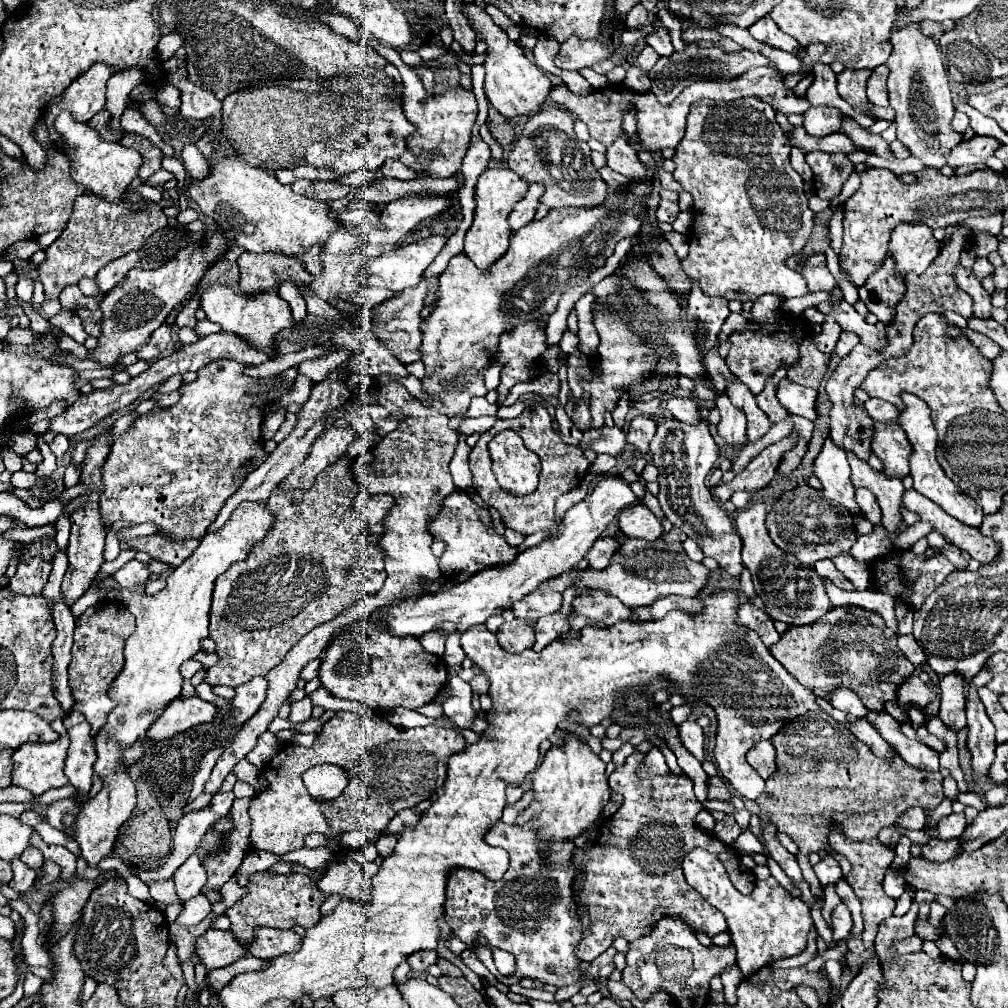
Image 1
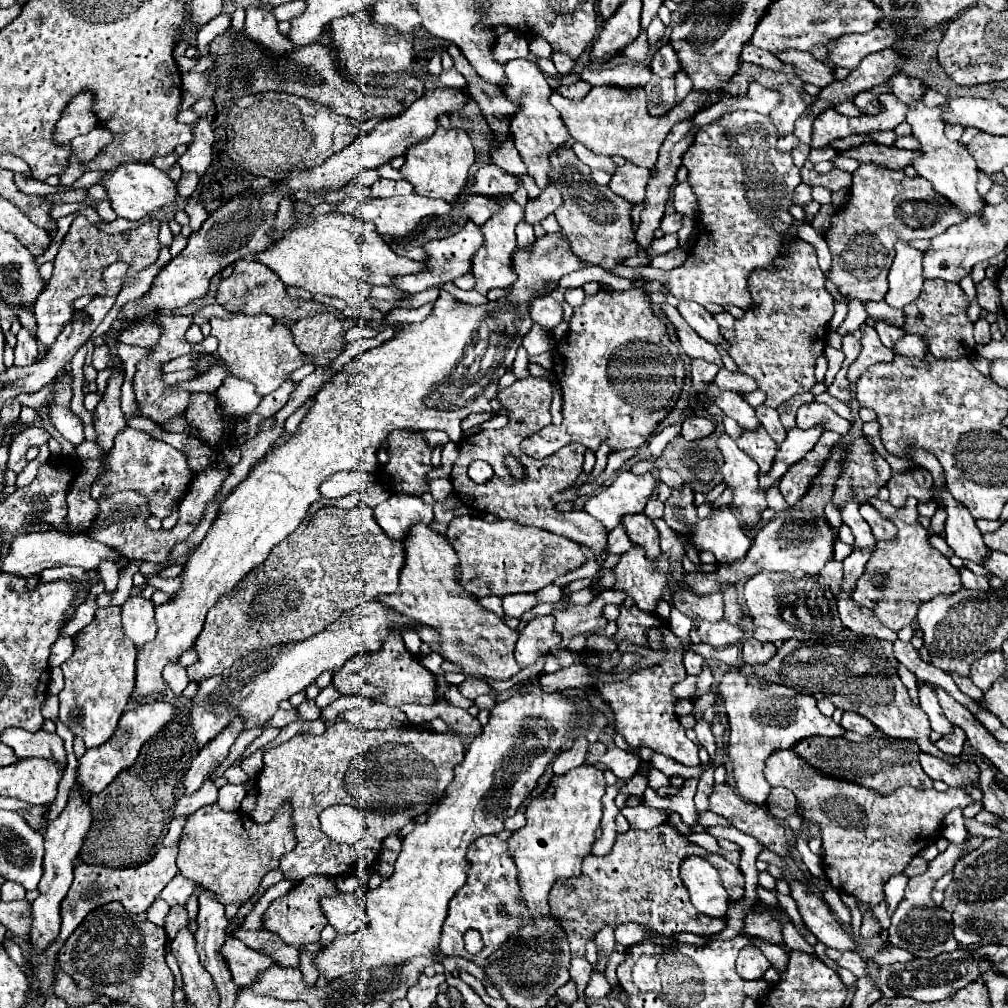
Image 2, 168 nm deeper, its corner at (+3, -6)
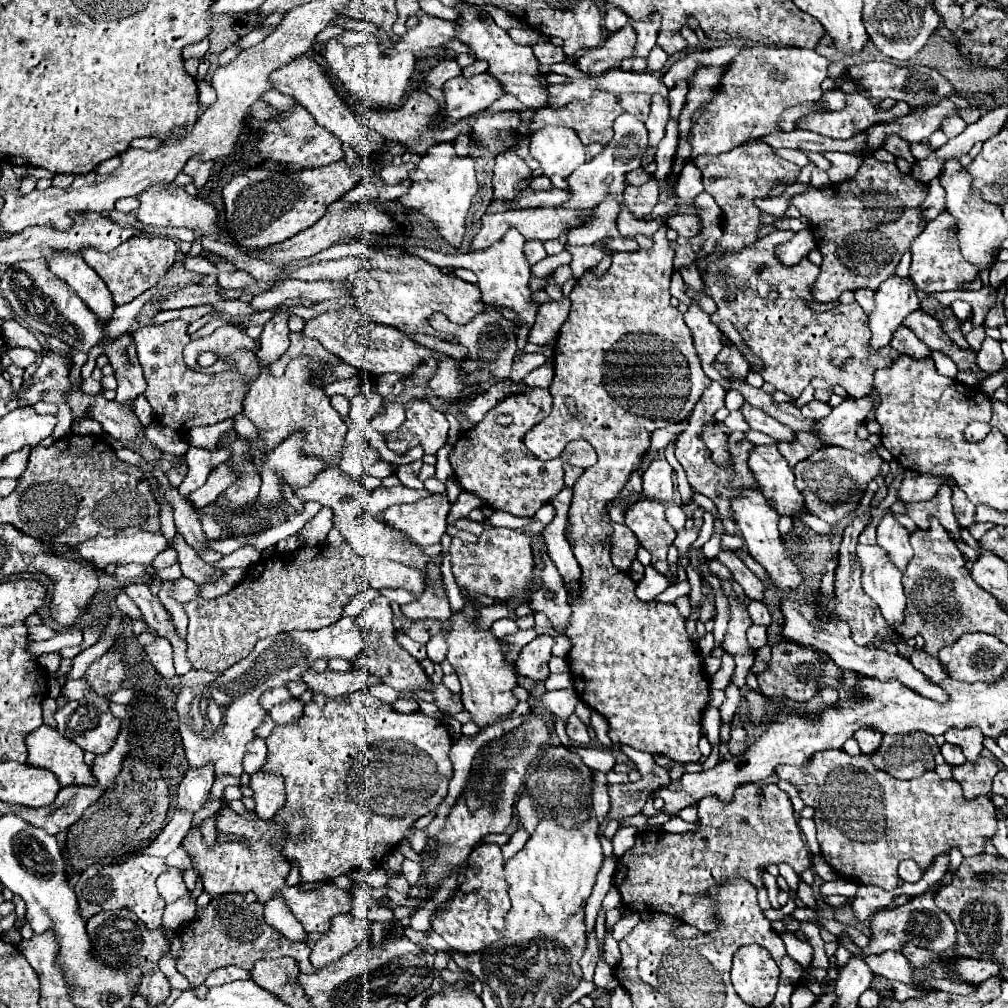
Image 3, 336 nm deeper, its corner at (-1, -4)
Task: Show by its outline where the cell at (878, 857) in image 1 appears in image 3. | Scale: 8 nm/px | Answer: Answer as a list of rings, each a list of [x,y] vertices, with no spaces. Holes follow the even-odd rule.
[[[832,750],[832,752],[820,752],[818,756],[814,756],[814,760],[810,760],[810,768],[794,768],[794,766],[782,766],[778,768],[776,772],[780,778],[788,780],[790,784],[796,786],[796,790],[800,792],[800,798],[806,806],[810,806],[814,810],[814,822],[816,822],[816,828],[818,828],[818,844],[820,844],[820,852],[822,856],[826,858],[826,862],[840,874],[844,874],[842,878],[850,878],[852,882],[862,882],[862,884],[872,884],[872,886],[880,886],[884,890],[894,890],[896,888],[896,882],[898,882],[898,864],[902,860],[914,860],[922,872],[926,872],[932,864],[934,864],[934,858],[936,856],[942,856],[942,854],[950,854],[952,848],[958,848],[962,852],[962,856],[976,856],[976,854],[984,854],[984,842],[986,840],[992,840],[996,836],[996,818],[994,818],[994,804],[986,798],[986,796],[980,796],[978,800],[966,800],[962,798],[962,788],[956,780],[942,780],[936,772],[924,772],[922,776],[918,778],[912,778],[912,780],[898,780],[890,774],[886,774],[884,770],[878,770],[868,756],[860,754],[860,756],[850,756],[846,754],[844,750]]]

